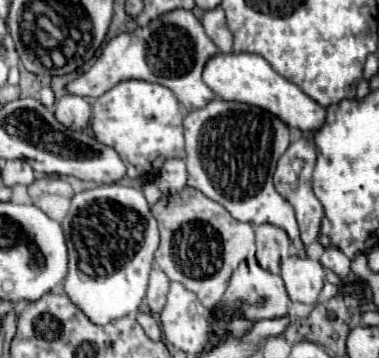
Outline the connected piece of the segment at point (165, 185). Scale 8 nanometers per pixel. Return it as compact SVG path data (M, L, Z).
M170 159L166 161L166 165L160 169L158 177L156 177L156 185L162 193L180 193L186 187L188 181L188 169L184 159Z

